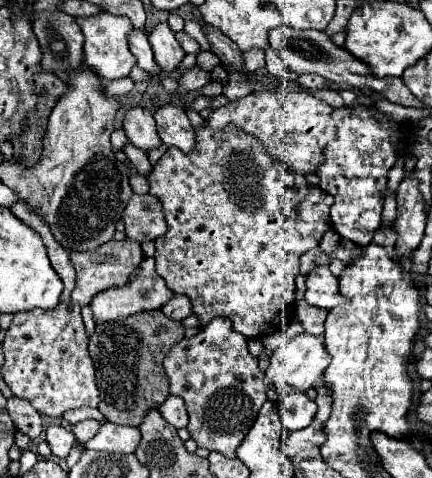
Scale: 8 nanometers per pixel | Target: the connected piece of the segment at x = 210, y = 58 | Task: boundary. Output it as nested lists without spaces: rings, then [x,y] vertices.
[[[202,51],[196,58],[197,66],[207,72],[211,72],[215,67],[221,65],[219,58],[211,51]]]

